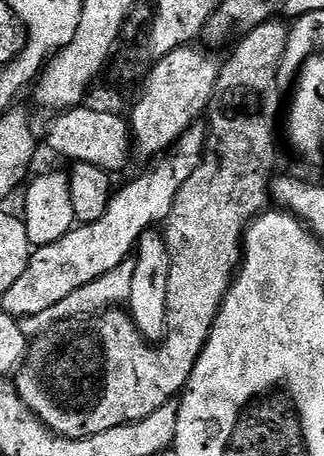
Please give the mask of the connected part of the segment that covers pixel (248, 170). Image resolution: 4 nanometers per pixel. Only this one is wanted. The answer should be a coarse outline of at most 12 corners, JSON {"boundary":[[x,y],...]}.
{"boundary":[[291,29],[222,63],[206,155],[164,222],[166,336],[59,320],[16,376],[55,436],[185,389],[268,204]]}

